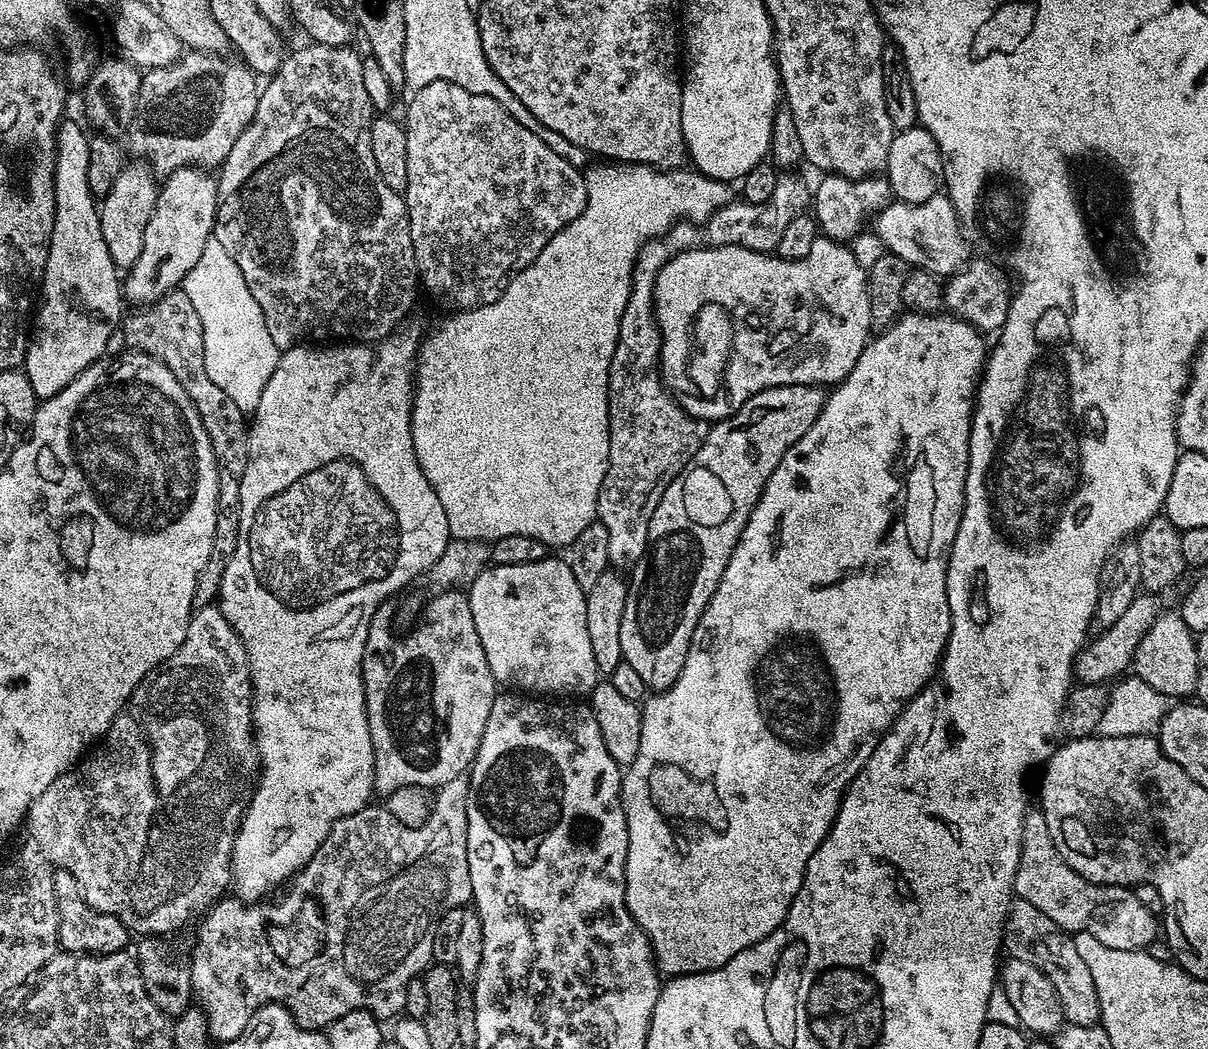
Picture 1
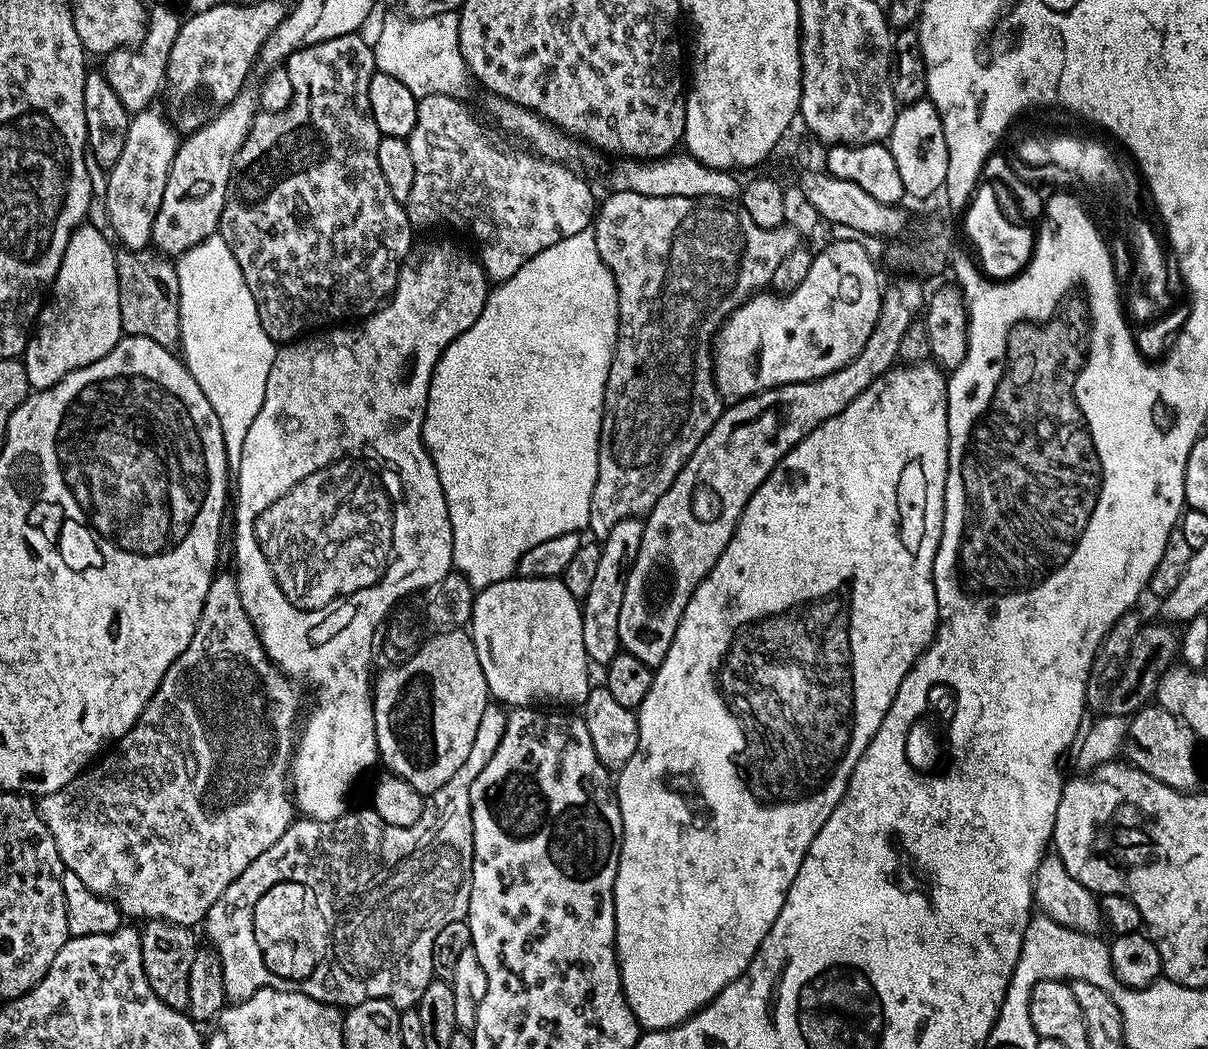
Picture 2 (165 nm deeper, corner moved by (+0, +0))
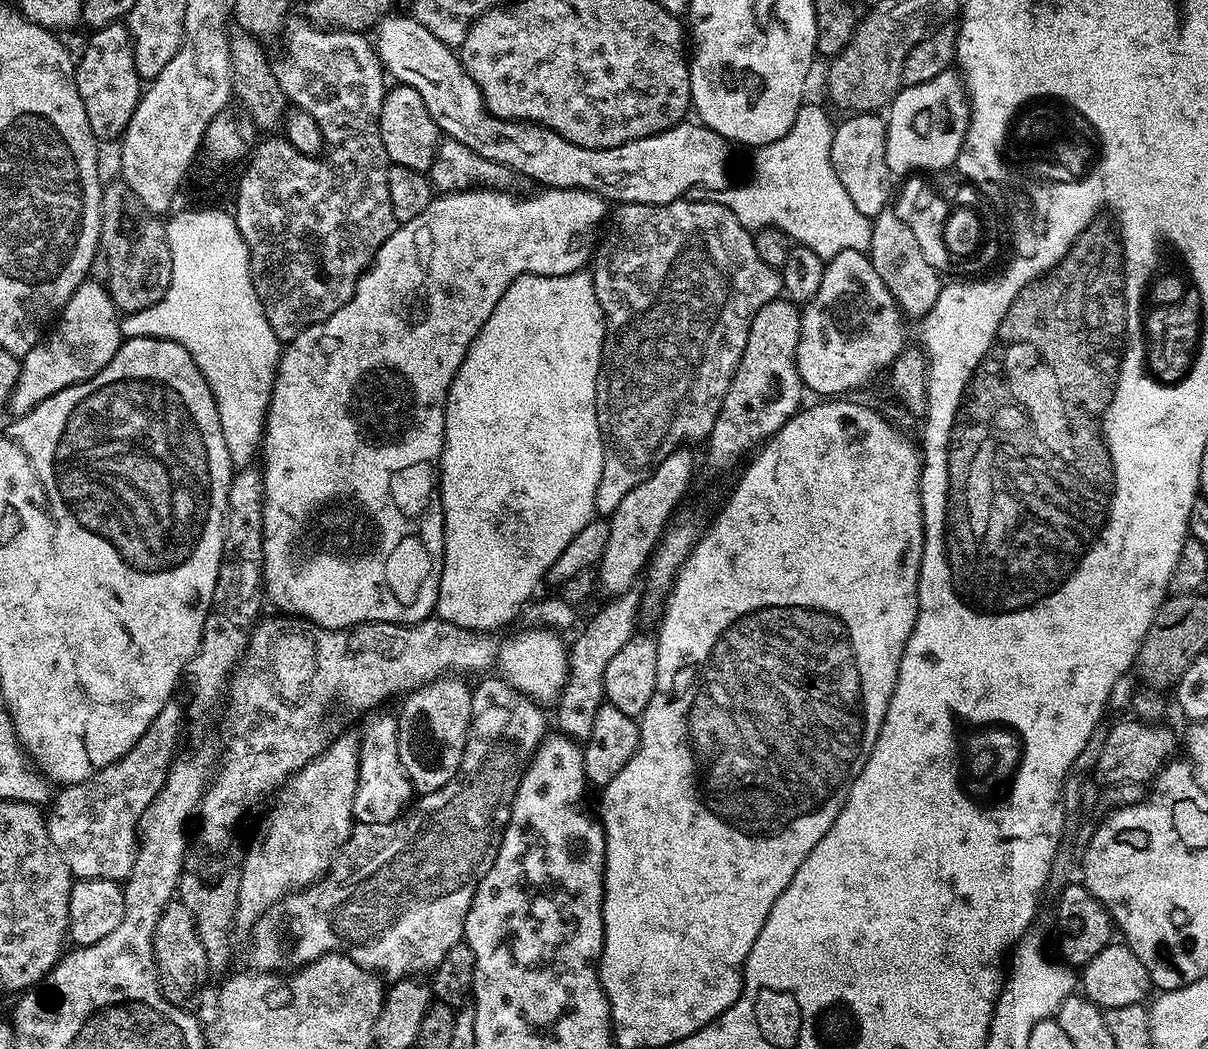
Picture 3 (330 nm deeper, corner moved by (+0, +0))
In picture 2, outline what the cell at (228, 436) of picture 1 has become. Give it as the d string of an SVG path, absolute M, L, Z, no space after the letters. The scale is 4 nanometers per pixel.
M120 250L116 253L120 330L125 336L145 336L163 348L175 349L180 342L180 287L175 263L155 250Z

